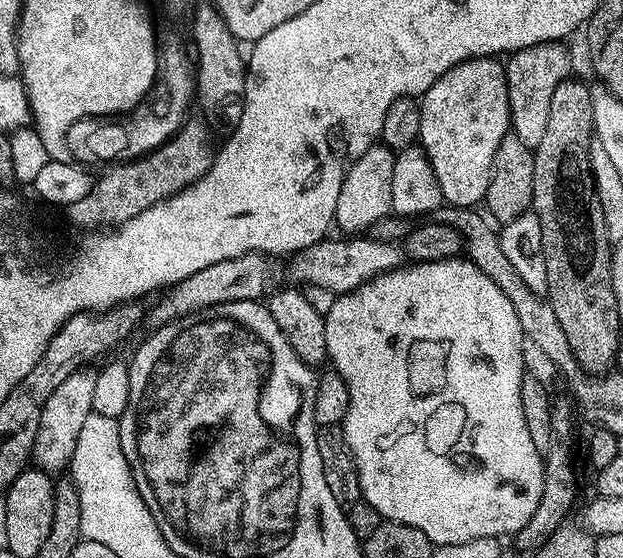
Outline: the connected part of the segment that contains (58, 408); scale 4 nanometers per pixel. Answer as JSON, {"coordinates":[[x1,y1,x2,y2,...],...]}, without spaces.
{"coordinates":[[83,367,68,375,68,379,64,379,64,383,60,383,60,387,56,387,52,395,48,395,40,411,40,427,34,440,32,461,37,468,51,475,58,475,61,474,58,473,61,469,63,471,69,466,76,451,76,439,80,439,80,431,84,428,84,419,94,412,93,395,97,379,98,374,94,369]]}

